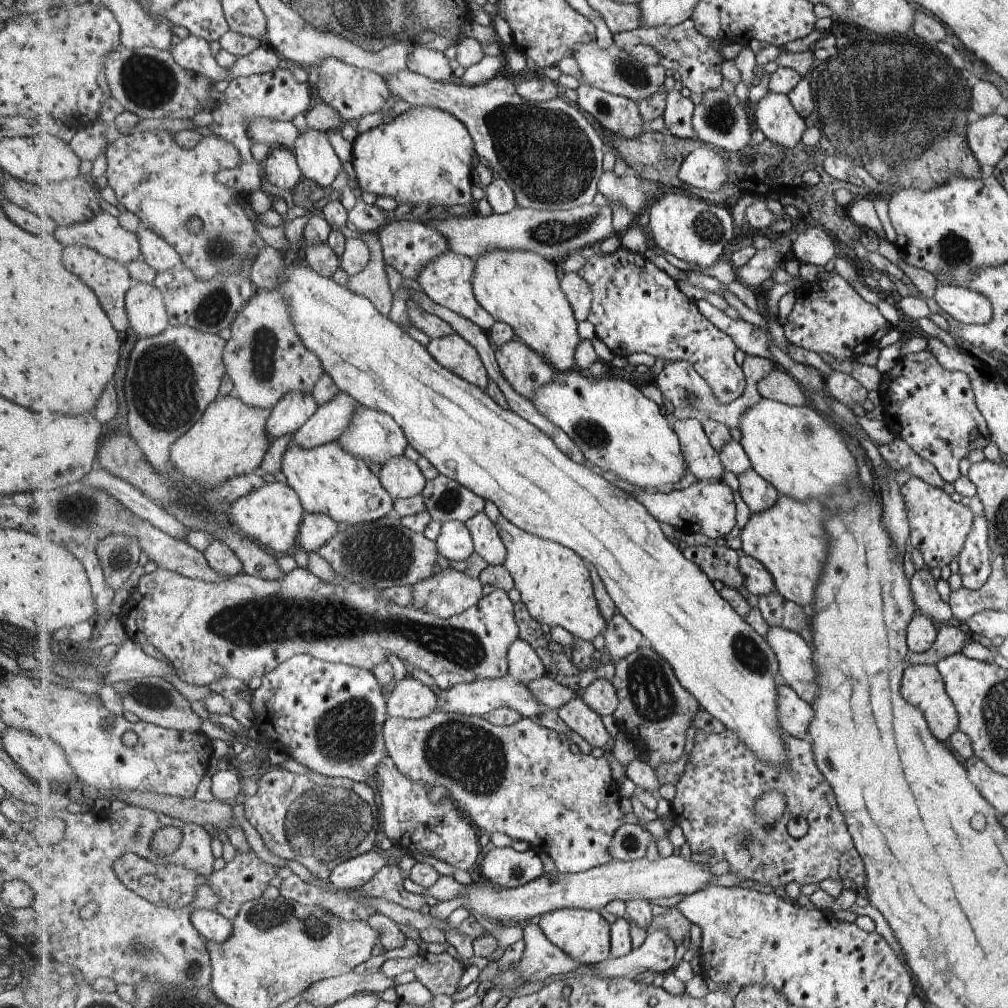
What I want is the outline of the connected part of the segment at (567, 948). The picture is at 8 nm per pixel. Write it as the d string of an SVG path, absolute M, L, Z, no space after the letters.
M563 909L542 917L540 925L546 932L547 938L550 938L555 946L562 948L562 951L570 954L575 963L582 962L594 966L611 958L613 925L602 916L600 911Z

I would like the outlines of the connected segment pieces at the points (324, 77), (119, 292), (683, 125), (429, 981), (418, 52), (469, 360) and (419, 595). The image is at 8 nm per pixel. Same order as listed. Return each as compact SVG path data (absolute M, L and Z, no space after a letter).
M336 58L326 60L319 69L319 74L321 76L319 86L321 98L343 115L344 122L360 121L368 114L380 112L394 95L386 78L376 72L354 67Z
M83 245L66 247L63 262L68 266L70 272L82 278L82 281L96 292L106 313L111 317L119 333L124 337L125 330L131 328L131 321L127 312L127 295L128 292L131 292L135 283L127 266Z
M672 90L667 101L665 123L676 137L682 139L699 139L694 125L697 105L692 98L686 98L680 90Z
M448 952L444 953L444 964L425 964L424 954L413 957L414 973L428 989L438 997L439 995L454 996L460 988L460 980L464 976L465 966L459 958L452 958Z
M415 48L409 56L409 69L437 82L448 83L455 79L450 60L444 52L430 48Z
M458 332L447 338L432 339L430 353L445 368L487 392L491 377L478 349Z
M450 568L420 582L415 586L415 592L416 599L413 604L416 607L426 609L442 619L448 619L477 606L484 598L484 584L480 577L472 578L464 572Z

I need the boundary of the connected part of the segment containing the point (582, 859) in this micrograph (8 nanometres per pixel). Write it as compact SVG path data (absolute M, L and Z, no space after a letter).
M438 709L437 712L434 712L434 714L424 719L406 719L403 717L391 716L391 718L388 720L388 723L385 725L385 736L387 738L387 752L389 753L389 756L394 760L396 767L405 776L408 776L408 779L426 785L431 785L432 787L443 786L445 789L447 789L448 792L447 795L449 795L449 797L452 798L452 800L454 800L455 804L460 808L460 811L464 812L465 816L468 816L474 823L478 824L479 828L483 829L484 832L488 834L494 834L495 832L500 832L506 834L507 836L510 836L514 841L526 841L530 843L531 848L534 848L538 852L548 853L554 859L558 869L563 874L567 874L567 873L581 874L593 870L598 866L606 865L607 863L610 863L611 861L614 860L614 858L611 856L610 853L610 846L614 841L614 836L616 835L616 832L618 832L618 830L622 828L622 826L625 826L625 823L624 823L624 812L620 810L620 802L622 802L621 784L618 783L618 780L616 780L616 776L614 776L614 768L612 768L612 760L610 760L610 756L608 756L608 754L613 754L613 752L604 754L602 758L594 758L594 756L591 755L586 756L586 754L574 754L574 752L572 752L572 748L570 748L570 745L573 744L573 742L572 740L570 740L570 738L567 735L556 733L556 730L547 728L545 725L542 724L542 722L538 720L524 717L519 724L513 726L497 726L494 725L491 721L488 721L486 716L482 717L481 715L475 716L475 715L464 715L463 713L450 713L449 711L445 711L444 709Z

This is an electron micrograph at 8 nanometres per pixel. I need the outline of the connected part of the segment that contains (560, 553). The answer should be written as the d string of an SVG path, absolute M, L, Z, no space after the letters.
M493 501L487 502L485 512L499 526L508 550L504 566L515 579L515 588L520 591L523 602L534 618L550 628L561 626L576 638L586 641L594 641L604 635L609 621L600 607L588 562L578 552L561 543L519 528Z

